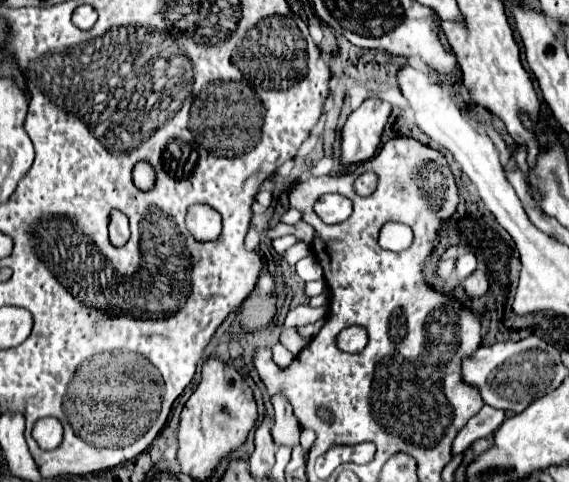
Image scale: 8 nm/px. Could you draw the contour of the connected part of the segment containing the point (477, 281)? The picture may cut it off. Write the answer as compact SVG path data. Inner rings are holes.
M481 265L473 271L473 275L469 275L465 281L463 281L463 289L467 291L467 295L471 297L479 297L479 295L485 295L487 289L489 289L489 277L487 277L487 269Z

